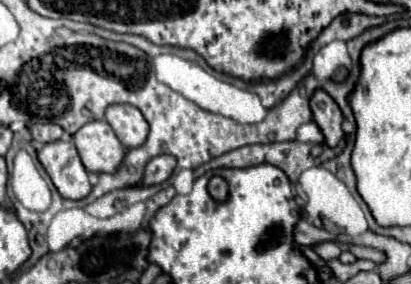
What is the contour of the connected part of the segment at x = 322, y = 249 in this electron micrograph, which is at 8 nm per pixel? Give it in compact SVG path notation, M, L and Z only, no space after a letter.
M322 242L322 244L314 246L314 252L316 252L320 258L324 258L324 260L332 260L332 258L338 258L338 256L342 254L340 246L334 244L334 242Z

